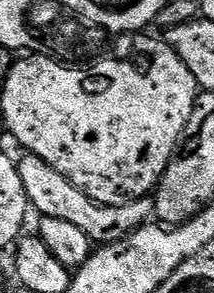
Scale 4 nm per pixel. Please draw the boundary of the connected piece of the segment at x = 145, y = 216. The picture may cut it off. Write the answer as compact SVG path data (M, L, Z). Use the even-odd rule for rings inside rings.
M27 152L23 157L18 157L21 182L25 186L28 205L39 211L40 217L61 218L61 222L69 222L90 238L92 245L102 246L123 240L130 232L142 228L155 216L155 201L150 195L145 195L140 200L131 200L128 204L102 204L89 198L61 170L53 170L45 158L37 158L37 154Z

